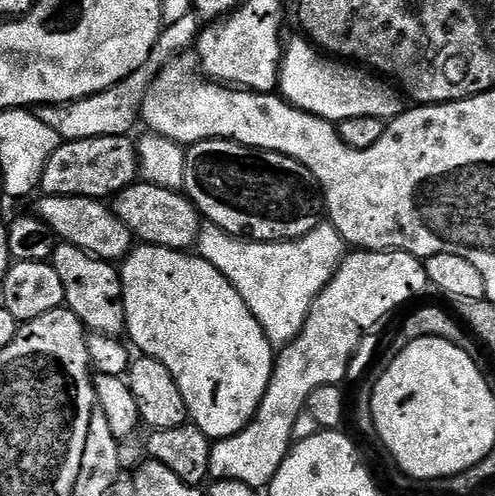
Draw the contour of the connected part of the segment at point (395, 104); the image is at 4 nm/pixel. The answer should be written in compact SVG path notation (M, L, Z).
M297 36L285 42L280 82L281 96L297 109L335 123L344 119L380 119L389 123L404 112L403 94L389 80L323 55L305 36Z

